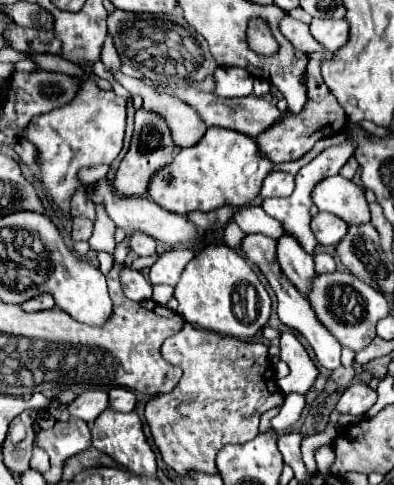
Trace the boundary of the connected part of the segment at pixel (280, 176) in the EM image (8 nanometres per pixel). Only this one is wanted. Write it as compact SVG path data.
M273 172L263 180L259 196L265 198L289 198L295 190L295 178L287 172Z

